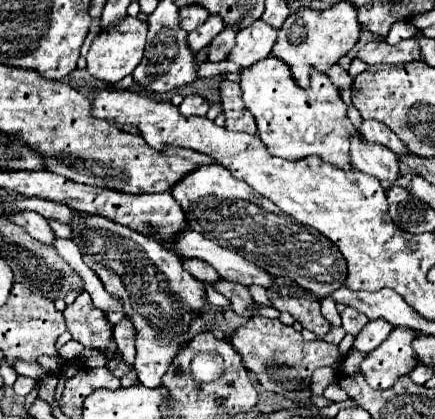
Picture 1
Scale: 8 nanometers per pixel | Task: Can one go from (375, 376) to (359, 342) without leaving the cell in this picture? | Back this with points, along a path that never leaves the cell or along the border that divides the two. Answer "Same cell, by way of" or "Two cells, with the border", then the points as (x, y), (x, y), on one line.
Two cells, with the border (366, 354), (377, 349), (382, 344), (382, 341), (388, 338), (393, 328)

